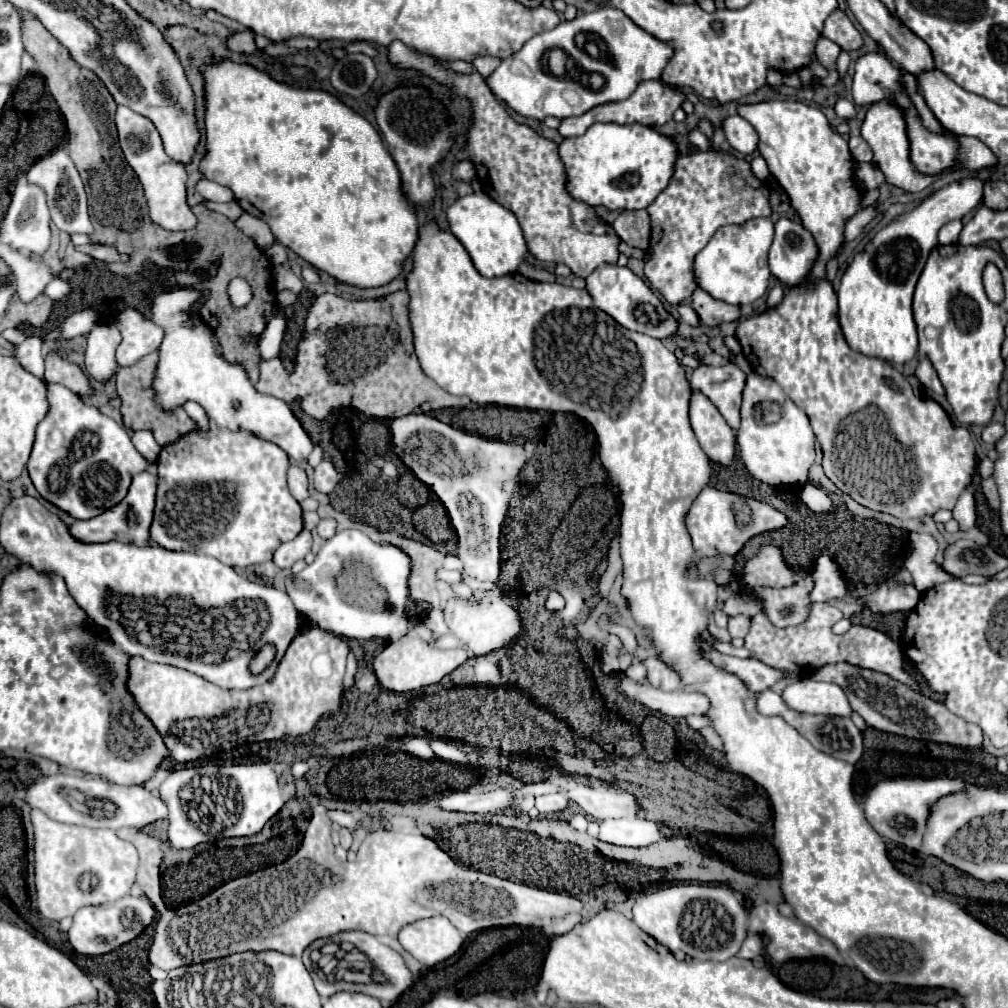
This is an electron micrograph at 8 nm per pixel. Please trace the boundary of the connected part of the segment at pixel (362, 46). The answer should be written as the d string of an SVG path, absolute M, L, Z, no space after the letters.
M363 41L353 42L345 49L348 53L364 53L370 57L375 57L378 53L377 49L375 49L371 44Z

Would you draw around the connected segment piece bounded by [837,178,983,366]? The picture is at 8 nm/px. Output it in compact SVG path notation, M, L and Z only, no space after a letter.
M965 178L965 180L953 182L953 184L937 190L933 196L923 200L913 210L899 214L893 222L889 222L885 228L881 228L871 242L865 244L863 252L855 254L853 262L847 266L847 270L841 278L839 290L837 290L839 324L841 324L847 344L855 352L871 356L871 358L883 358L895 366L901 366L917 356L917 328L915 328L913 310L911 310L915 284L925 268L927 256L939 244L937 232L941 230L941 226L945 226L951 220L961 220L967 212L975 210L981 204L981 198L983 198L983 182L979 178Z

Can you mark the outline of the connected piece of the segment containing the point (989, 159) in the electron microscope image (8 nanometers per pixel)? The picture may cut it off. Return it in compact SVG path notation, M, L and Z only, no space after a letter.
M959 136L961 138L961 170L975 174L983 166L993 166L997 162L995 154L977 138Z

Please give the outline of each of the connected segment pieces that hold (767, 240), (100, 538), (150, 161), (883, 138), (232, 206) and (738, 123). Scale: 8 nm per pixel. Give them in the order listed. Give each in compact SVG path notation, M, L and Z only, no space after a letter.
M753 218L747 224L723 226L695 258L695 278L705 292L727 304L753 304L767 292L767 252L773 242L773 220Z
M141 472L133 476L129 494L113 506L113 510L107 510L105 514L99 514L97 518L91 520L77 520L67 526L69 534L83 544L97 544L97 542L125 542L125 544L135 544L135 546L149 546L149 528L153 522L153 508L155 508L155 488L157 488L157 476L149 472Z
M117 106L115 112L115 126L117 126L117 134L119 134L119 146L125 154L127 164L135 170L143 192L145 192L145 202L147 202L147 212L149 218L171 232L177 230L191 230L197 226L197 218L191 212L189 204L187 204L187 172L185 166L181 166L179 162L173 162L165 150L163 150L163 142L161 136L157 134L153 122L137 112L133 112L127 106Z
M889 102L873 104L867 110L867 116L863 120L861 136L871 146L873 164L883 172L887 184L893 184L905 192L921 192L937 180L937 178L925 178L923 174L917 174L913 170L913 164L909 162L909 140L905 134L905 118L901 118L901 108L897 108Z
M205 202L205 206L207 206L209 210L217 210L217 212L221 212L221 214L223 214L223 216L227 216L231 222L235 222L235 220L243 214L243 210L239 208L239 204L237 204L237 202L227 202L227 204Z
M729 116L721 122L725 138L729 140L729 144L733 146L733 150L737 150L739 154L747 156L753 154L757 150L757 132L753 130L753 126L741 118L741 116Z

